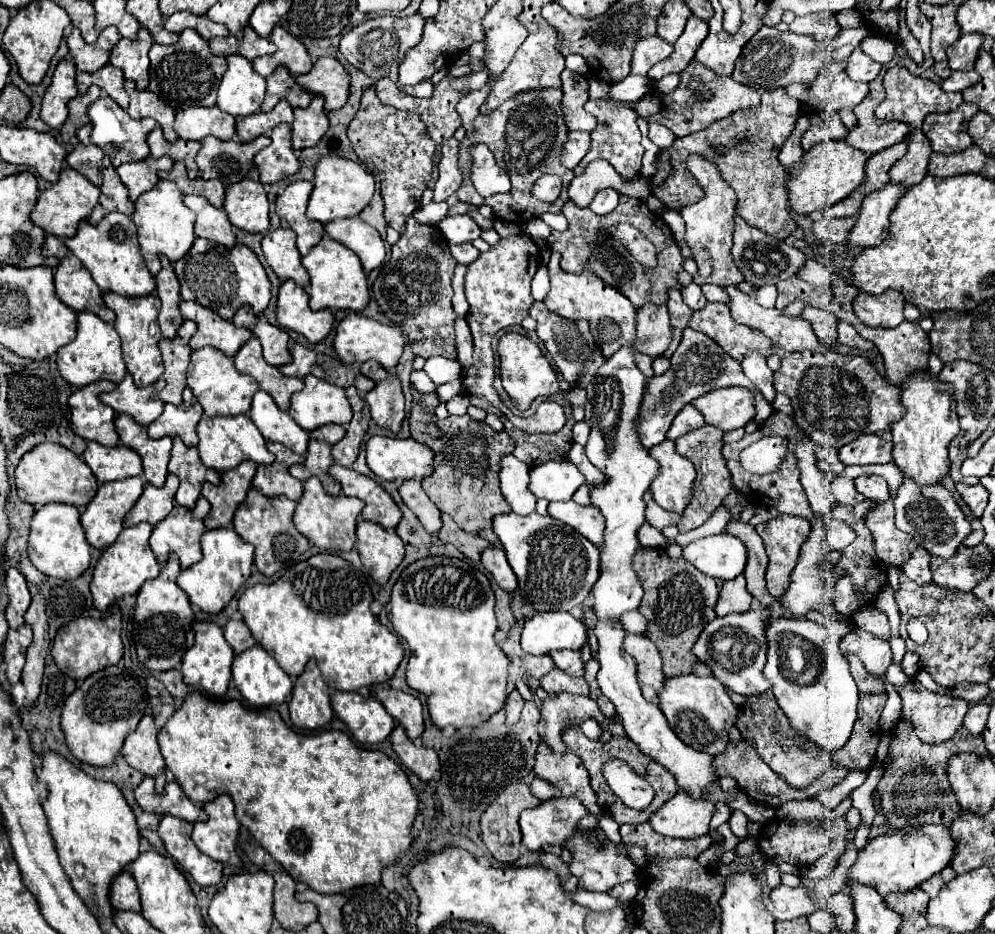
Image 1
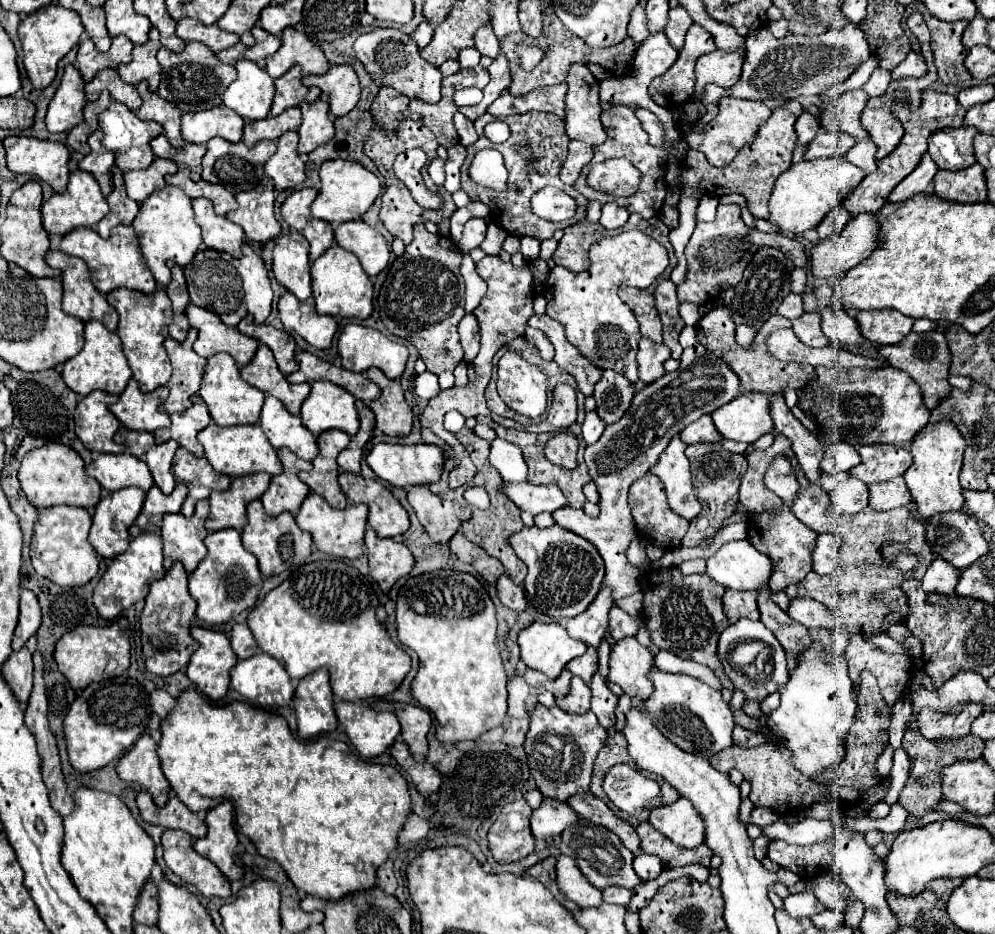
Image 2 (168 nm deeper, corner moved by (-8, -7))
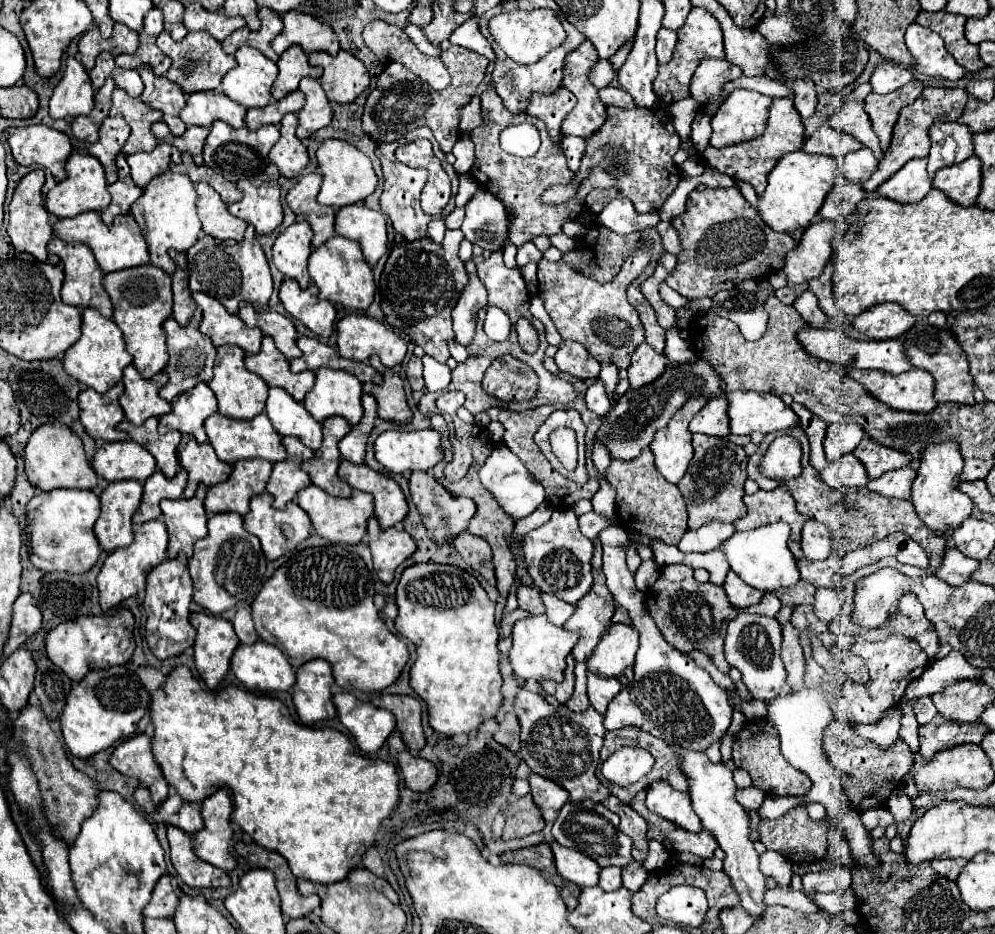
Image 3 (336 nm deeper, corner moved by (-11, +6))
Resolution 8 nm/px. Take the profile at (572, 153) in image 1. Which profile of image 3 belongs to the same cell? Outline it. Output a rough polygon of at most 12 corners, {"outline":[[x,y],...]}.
{"outline":[[562,139],[564,157],[574,173],[584,155],[584,139]]}

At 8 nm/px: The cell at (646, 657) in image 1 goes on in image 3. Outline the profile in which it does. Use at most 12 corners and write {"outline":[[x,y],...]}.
{"outline":[[612,623],[586,665],[602,677],[620,677],[634,665],[636,629]]}

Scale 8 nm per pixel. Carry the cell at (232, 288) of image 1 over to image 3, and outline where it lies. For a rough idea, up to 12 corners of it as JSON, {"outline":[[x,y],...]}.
{"outline":[[252,225],[240,243],[202,235],[190,291],[268,305],[272,275]]}

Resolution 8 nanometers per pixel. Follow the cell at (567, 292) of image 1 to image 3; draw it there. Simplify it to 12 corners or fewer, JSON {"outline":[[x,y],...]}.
{"outline":[[637,248],[604,285],[540,259],[538,295],[562,339],[620,369],[644,341],[626,287]]}

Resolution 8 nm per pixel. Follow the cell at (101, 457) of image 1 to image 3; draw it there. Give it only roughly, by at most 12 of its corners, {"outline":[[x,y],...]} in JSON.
{"outline":[[104,443],[92,467],[108,483],[144,481],[156,461],[138,443]]}

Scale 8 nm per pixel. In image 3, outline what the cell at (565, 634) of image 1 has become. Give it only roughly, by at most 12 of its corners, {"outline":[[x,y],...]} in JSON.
{"outline":[[546,615],[516,621],[510,667],[518,679],[564,679],[576,633]]}

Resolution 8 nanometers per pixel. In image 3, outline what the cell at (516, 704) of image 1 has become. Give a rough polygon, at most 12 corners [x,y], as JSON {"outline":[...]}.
{"outline":[[506,713],[494,739],[518,753],[520,725],[516,713]]}

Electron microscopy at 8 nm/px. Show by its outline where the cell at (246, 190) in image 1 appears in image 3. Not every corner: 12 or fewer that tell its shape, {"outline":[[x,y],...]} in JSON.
{"outline":[[276,175],[260,183],[242,179],[244,197],[228,211],[254,225],[258,235],[282,223]]}

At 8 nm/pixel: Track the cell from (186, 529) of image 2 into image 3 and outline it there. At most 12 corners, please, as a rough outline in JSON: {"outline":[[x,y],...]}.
{"outline":[[198,485],[192,499],[160,503],[170,533],[168,557],[192,555],[206,537],[204,497]]}

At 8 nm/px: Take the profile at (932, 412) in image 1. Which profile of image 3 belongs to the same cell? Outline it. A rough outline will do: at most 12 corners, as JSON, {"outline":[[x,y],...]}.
{"outline":[[958,443],[928,447],[912,503],[934,535],[970,517]]}

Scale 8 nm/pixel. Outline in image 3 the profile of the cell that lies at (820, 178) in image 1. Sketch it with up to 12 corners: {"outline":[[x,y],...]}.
{"outline":[[784,155],[756,211],[778,231],[808,227],[840,161]]}

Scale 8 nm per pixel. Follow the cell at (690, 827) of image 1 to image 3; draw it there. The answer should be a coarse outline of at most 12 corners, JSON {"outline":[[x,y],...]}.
{"outline":[[650,785],[646,807],[686,831],[702,831],[690,795]]}

